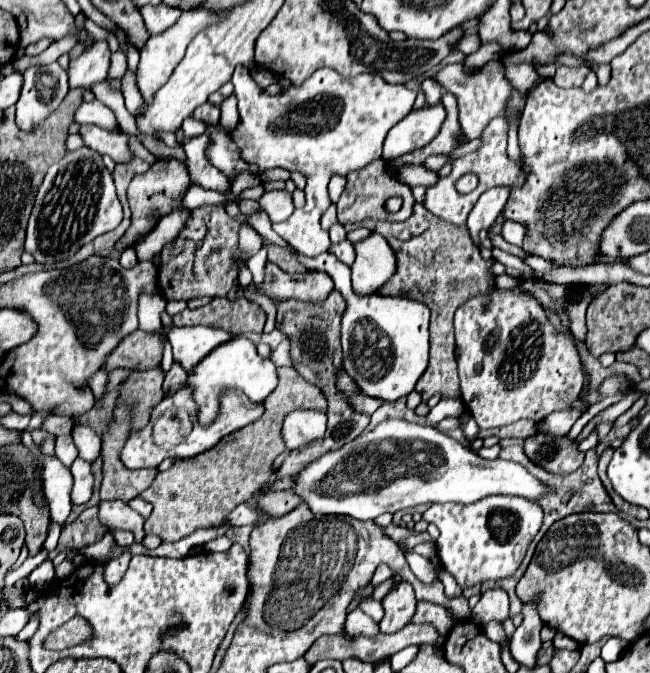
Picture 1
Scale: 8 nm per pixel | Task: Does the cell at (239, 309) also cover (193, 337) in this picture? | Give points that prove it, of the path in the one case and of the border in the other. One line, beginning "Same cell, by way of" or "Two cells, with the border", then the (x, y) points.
Two cells, with the border (173, 327), (197, 327), (201, 325), (204, 327), (221, 329), (230, 332), (235, 336)

